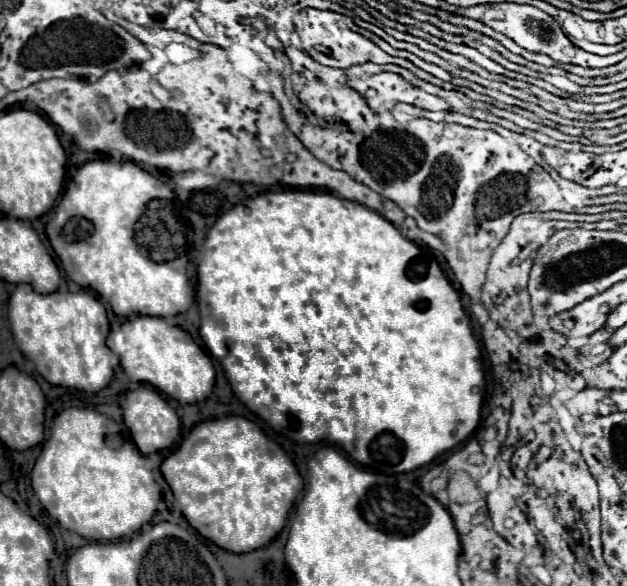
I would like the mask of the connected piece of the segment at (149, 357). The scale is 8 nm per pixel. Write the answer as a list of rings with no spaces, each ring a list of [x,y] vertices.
[[[141,315],[129,317],[117,331],[109,333],[107,345],[113,353],[121,357],[121,367],[131,381],[149,383],[161,393],[177,399],[179,403],[201,403],[211,395],[215,383],[215,369],[211,357],[193,341],[193,337],[187,331],[183,331],[177,325],[169,325],[169,321],[163,317],[141,317]]]

